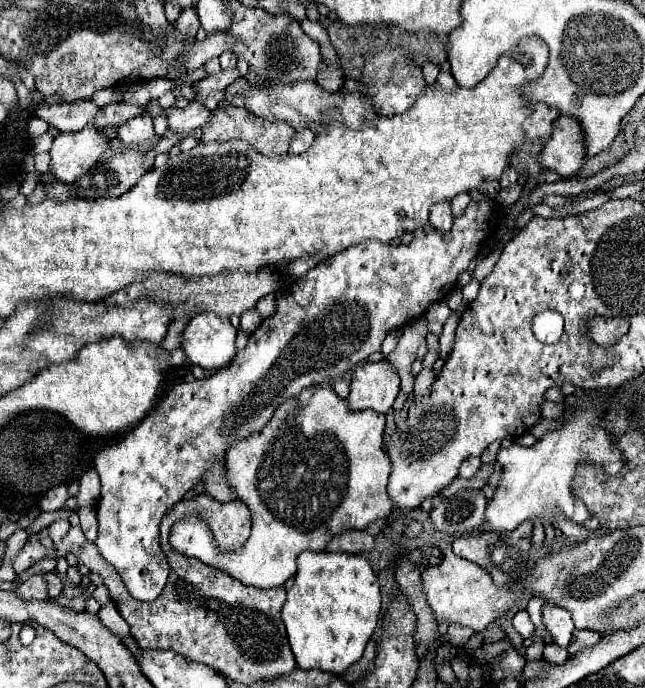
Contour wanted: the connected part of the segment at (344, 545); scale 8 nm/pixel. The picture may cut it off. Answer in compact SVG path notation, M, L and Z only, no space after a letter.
M347 530L339 536L335 536L329 544L327 544L327 552L351 552L351 554L359 554L365 552L373 546L373 536L365 530Z

